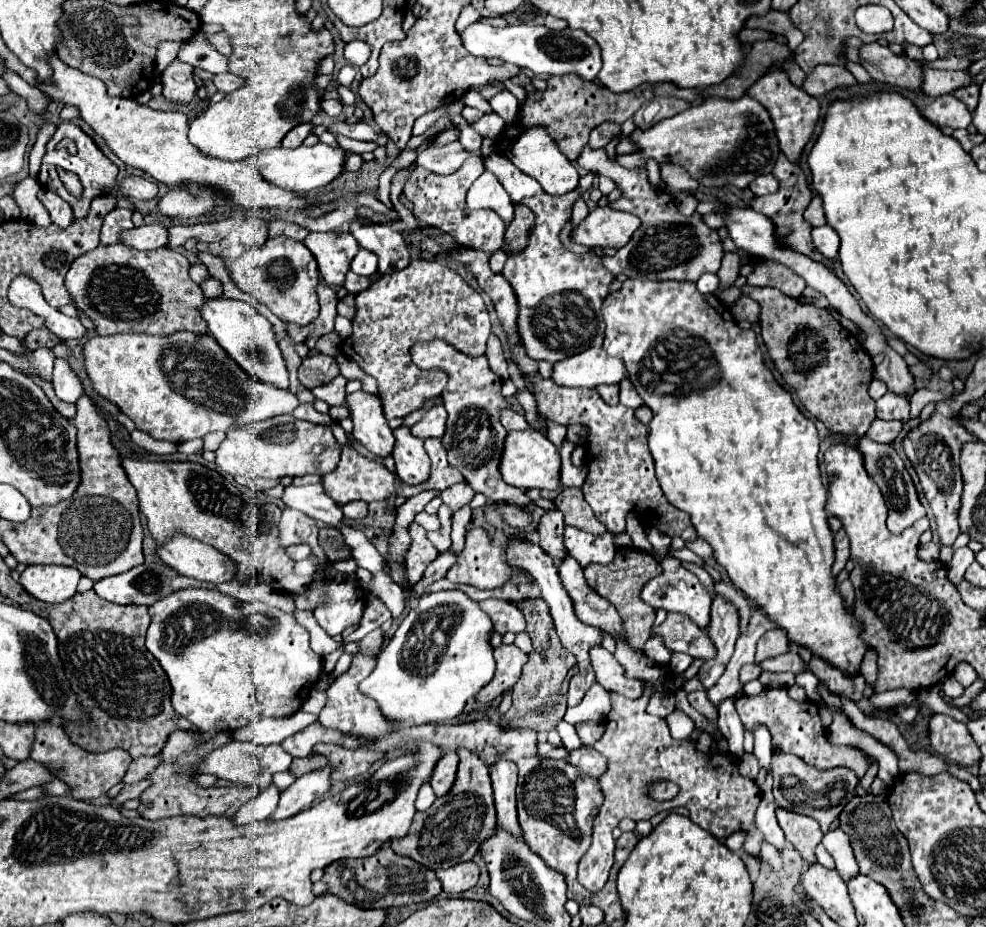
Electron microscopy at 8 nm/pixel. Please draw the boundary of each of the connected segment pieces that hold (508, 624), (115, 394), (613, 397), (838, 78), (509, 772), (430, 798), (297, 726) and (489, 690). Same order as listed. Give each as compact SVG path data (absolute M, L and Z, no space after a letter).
M487 599L487 601L481 601L479 605L491 617L497 633L505 635L507 631L511 631L511 633L525 631L525 617L523 617L523 613L515 605L511 605L509 601L505 603L505 601Z
M175 331L171 335L95 335L83 345L83 363L93 389L101 397L115 403L139 431L175 445L213 431L229 431L237 423L255 423L275 415L293 413L293 409L299 407L299 399L291 391L273 389L273 385L259 385L251 381L251 377L239 369L239 365L211 335L195 335L191 331Z
M601 385L601 387L597 387L597 391L603 395L605 403L609 403L609 405L619 403L619 385Z
M819 65L811 75L807 75L803 89L811 97L825 97L829 91L839 87L851 87L855 85L855 77L845 69L837 65Z
M497 759L491 765L491 781L493 781L493 795L497 807L497 825L505 831L511 831L515 837L521 837L523 833L515 809L517 765L507 759Z
M423 785L423 787L421 787L421 793L419 793L419 797L417 797L417 809L419 809L419 811L427 811L427 809L433 805L433 801L435 801L433 789L431 789L429 785Z
M302 711L283 718L263 718L261 721L253 721L241 729L231 731L231 739L251 741L257 745L273 745L273 743L281 743L283 739L291 737L293 733L305 729L307 725L315 723L317 719L318 715Z
M499 645L495 649L495 661L497 661L497 671L495 677L489 685L485 685L485 689L481 689L481 693L477 693L477 701L481 703L489 703L495 697L503 695L505 691L509 691L521 677L521 669L527 663L527 655L517 649L515 645Z

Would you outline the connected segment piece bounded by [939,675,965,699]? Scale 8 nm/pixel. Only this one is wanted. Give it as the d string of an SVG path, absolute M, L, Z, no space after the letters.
M949 675L949 679L945 677L945 681L941 681L939 683L939 687L941 687L941 691L945 693L945 695L949 695L951 699L955 699L955 697L961 697L963 695L963 687L957 683L957 679L953 679L951 675Z

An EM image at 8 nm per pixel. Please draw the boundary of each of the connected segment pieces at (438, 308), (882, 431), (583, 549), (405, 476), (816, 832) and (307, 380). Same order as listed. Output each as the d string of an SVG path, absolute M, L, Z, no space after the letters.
M415 259L409 267L377 279L367 291L355 297L355 307L357 313L351 319L353 331L343 339L341 351L367 375L377 379L385 419L403 419L421 409L427 399L443 393L445 373L423 371L411 361L409 349L415 343L443 339L457 351L479 357L485 353L491 335L491 321L483 297L455 271L437 261Z
M875 419L873 427L869 427L867 437L873 439L875 443L893 443L899 437L901 429L903 429L901 421L881 421L881 419Z
M577 527L565 529L565 547L567 553L581 565L587 567L591 563L609 565L615 559L615 545L613 545L613 533L585 533Z
M407 427L393 429L393 435L395 435L393 459L395 459L397 475L407 485L425 483L429 479L431 461L423 449L423 441L417 441L417 437L413 437Z
M779 811L779 825L785 831L785 837L791 841L791 845L801 853L801 857L813 865L815 859L815 847L823 839L823 831L819 823L811 817L803 817L789 811Z
M311 355L311 357L303 359L303 363L299 367L299 381L307 389L325 385L337 375L339 375L339 367L337 367L335 359L329 355Z

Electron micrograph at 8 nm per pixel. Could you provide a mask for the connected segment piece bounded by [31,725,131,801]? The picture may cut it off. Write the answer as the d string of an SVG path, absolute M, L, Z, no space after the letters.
M59 725L35 727L35 745L33 745L31 759L43 763L57 779L61 779L69 787L69 795L73 799L83 799L83 801L107 795L111 787L121 783L125 771L131 765L131 757L123 749L113 749L107 753L89 753L81 749L79 745L71 743L67 733Z

